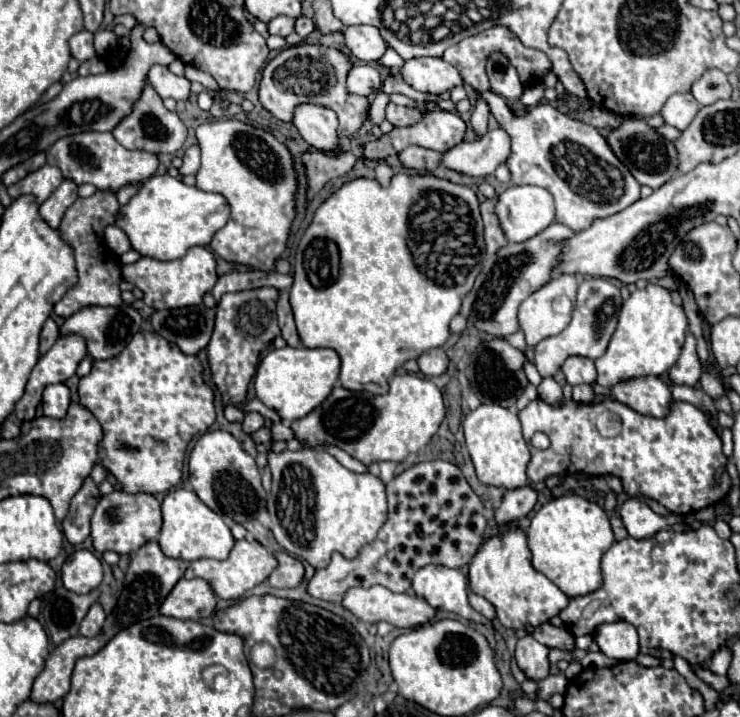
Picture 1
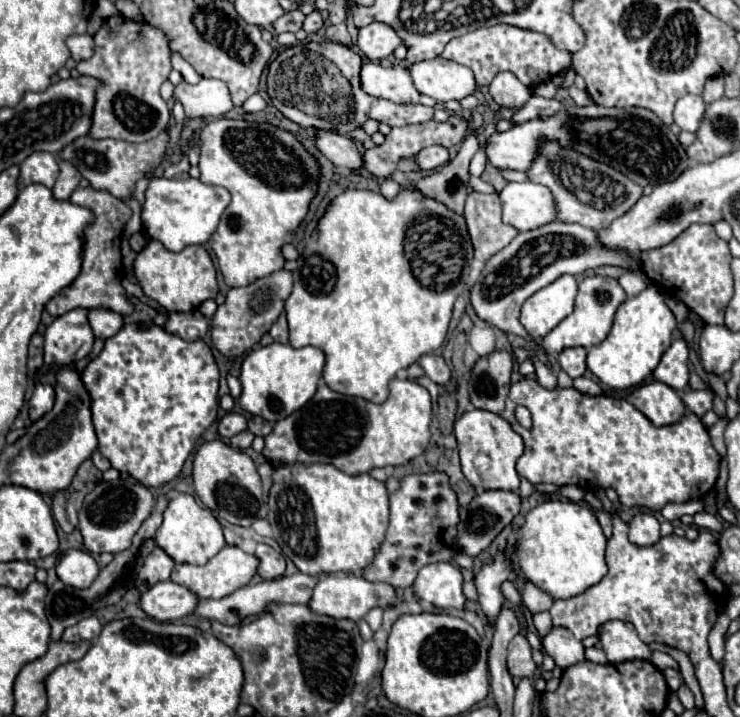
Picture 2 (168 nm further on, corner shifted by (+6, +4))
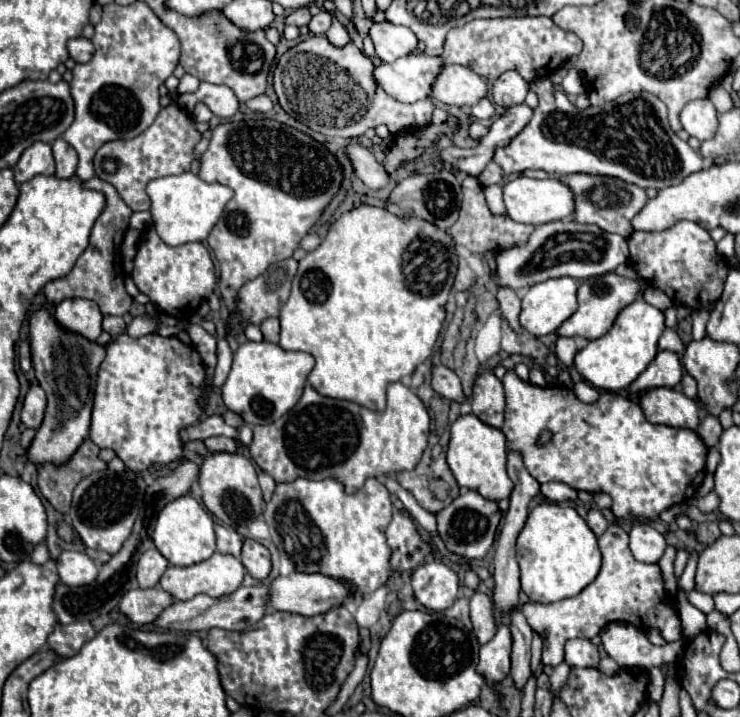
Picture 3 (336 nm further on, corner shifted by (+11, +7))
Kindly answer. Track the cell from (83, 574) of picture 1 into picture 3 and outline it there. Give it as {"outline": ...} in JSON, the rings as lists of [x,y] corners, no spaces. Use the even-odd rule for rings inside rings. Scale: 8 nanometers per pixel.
{"outline":[[[64,551],[58,557],[58,575],[64,585],[82,587],[96,579],[98,567],[92,557],[82,551]]]}

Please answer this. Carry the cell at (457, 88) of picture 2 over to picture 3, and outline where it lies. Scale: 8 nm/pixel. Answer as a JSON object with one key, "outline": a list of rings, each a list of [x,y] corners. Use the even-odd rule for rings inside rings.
{"outline":[[[446,65],[432,87],[434,99],[456,107],[472,107],[484,99],[486,93],[488,83],[480,79],[480,75],[476,75],[472,69],[462,65]]]}

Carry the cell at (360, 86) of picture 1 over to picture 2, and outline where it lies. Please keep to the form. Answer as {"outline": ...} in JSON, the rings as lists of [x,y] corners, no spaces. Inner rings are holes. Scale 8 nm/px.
{"outline":[[[365,62],[361,66],[361,90],[365,90],[371,96],[387,98],[397,104],[435,106],[433,98],[423,96],[415,90],[409,70],[405,70],[401,64],[393,68],[383,68],[377,62]]]}

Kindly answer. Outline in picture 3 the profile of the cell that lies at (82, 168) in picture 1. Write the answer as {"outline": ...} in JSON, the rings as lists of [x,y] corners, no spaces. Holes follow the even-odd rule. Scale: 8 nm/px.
{"outline":[[[170,103],[162,107],[156,121],[132,141],[118,139],[104,143],[94,157],[96,177],[112,183],[130,209],[148,211],[150,209],[150,199],[146,195],[148,181],[188,171],[190,163],[194,161],[194,147],[200,141],[200,137],[202,135],[194,127],[192,115],[188,115],[182,107],[178,107],[178,103]]]}

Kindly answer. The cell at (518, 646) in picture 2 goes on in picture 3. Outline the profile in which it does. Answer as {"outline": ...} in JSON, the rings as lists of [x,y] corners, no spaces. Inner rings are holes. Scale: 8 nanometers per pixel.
{"outline":[[[500,625],[494,639],[480,647],[480,661],[476,671],[486,677],[490,687],[500,683],[510,673],[510,647],[512,637],[508,625]]]}

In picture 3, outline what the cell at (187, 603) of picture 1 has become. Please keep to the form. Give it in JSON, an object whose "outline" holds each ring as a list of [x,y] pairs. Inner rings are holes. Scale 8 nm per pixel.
{"outline":[[[152,587],[152,589],[132,589],[128,591],[122,601],[120,601],[120,611],[132,621],[132,623],[138,623],[138,625],[148,625],[152,623],[174,599],[158,589],[158,587]]]}

